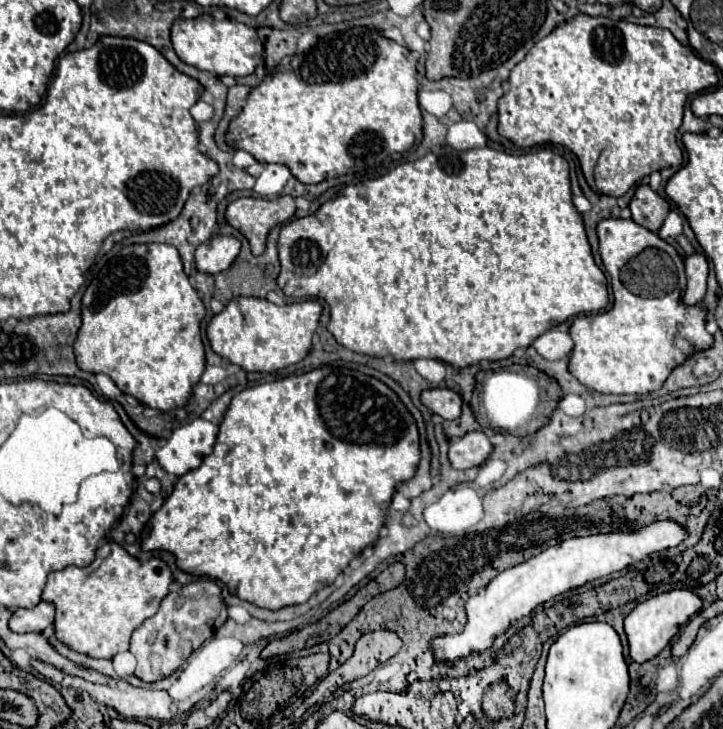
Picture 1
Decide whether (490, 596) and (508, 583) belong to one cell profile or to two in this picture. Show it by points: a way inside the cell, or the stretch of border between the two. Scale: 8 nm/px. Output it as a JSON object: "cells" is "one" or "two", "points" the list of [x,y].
{"cells":"one","points":[[499,590]]}

